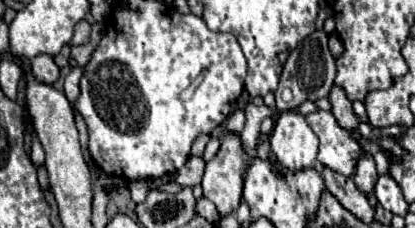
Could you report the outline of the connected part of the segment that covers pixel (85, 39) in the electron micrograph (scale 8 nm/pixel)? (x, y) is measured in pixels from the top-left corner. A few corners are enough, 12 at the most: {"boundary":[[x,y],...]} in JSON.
{"boundary":[[79,22],[71,46],[89,44],[91,24]]}

